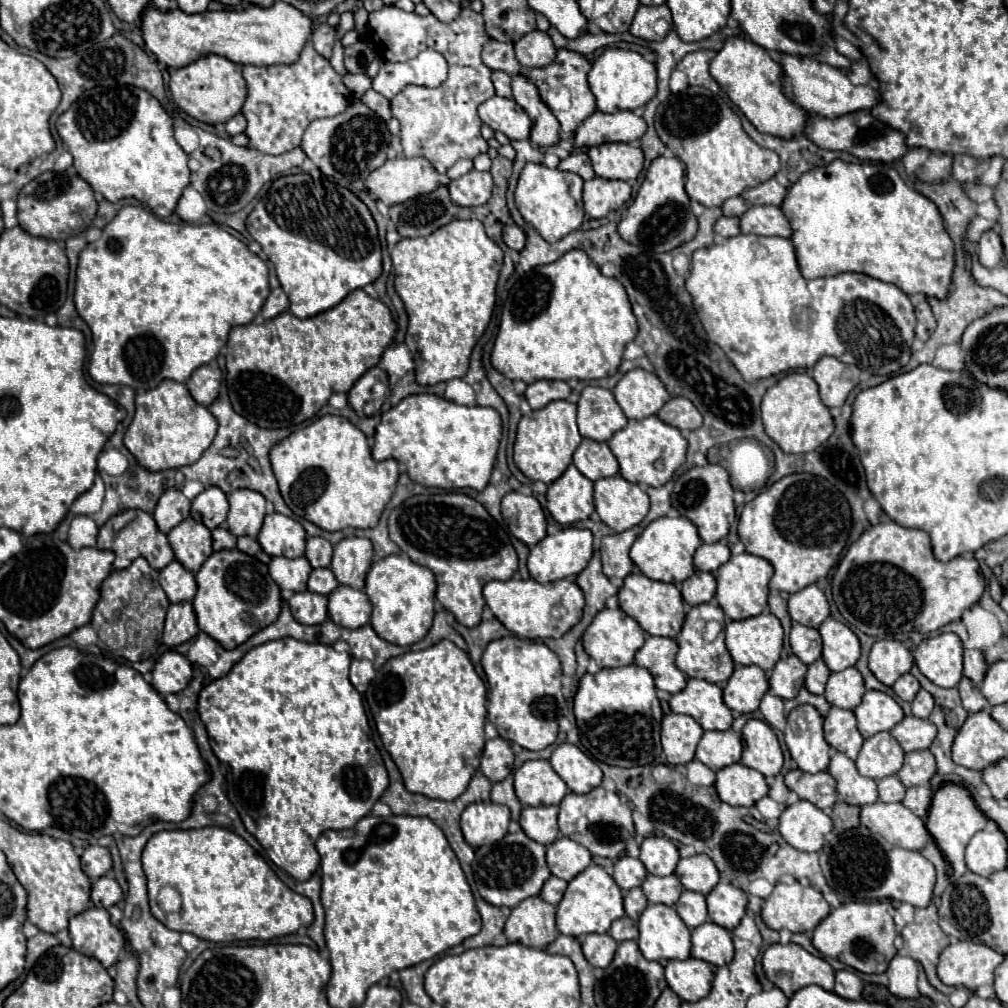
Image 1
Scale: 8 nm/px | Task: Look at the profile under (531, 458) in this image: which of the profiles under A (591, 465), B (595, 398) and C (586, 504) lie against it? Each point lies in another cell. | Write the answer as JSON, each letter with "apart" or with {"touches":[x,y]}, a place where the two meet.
{"A":{"touches":[575,450]},"B":{"touches":[577,423]},"C":{"touches":[561,475]}}

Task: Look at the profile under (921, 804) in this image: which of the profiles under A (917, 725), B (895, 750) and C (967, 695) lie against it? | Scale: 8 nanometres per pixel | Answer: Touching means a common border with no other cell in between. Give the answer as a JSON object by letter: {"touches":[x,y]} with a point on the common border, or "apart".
{"A":"apart","B":"apart","C":"apart"}

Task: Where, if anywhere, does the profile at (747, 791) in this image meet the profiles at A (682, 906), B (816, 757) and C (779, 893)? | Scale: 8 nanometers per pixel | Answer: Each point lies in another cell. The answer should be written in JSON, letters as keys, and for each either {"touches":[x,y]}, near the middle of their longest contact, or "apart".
{"A":"apart","B":"apart","C":"apart"}

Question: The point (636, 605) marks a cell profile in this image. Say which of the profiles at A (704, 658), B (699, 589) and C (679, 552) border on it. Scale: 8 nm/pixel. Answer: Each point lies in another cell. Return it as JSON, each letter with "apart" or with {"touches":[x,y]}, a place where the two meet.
{"A":{"touches":[683,623]},"B":{"touches":[682,597]},"C":{"touches":[659,580]}}

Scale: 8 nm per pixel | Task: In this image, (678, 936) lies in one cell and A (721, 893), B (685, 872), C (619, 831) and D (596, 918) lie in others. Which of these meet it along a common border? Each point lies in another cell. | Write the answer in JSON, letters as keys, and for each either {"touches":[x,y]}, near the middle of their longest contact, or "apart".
{"A":"apart","B":"apart","C":"apart","D":"apart"}

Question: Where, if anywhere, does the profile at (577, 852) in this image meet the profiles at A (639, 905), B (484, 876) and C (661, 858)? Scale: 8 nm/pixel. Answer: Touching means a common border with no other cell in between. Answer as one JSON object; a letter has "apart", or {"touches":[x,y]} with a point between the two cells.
{"A":"apart","B":{"touches":[546,861]},"C":"apart"}

